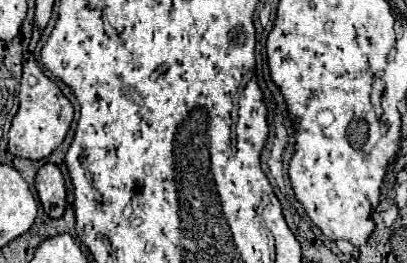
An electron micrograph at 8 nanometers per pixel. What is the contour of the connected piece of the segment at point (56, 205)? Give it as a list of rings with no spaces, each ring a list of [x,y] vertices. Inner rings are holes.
[[[45,163],[35,177],[35,189],[45,213],[53,219],[61,217],[67,207],[65,179],[55,163]]]

